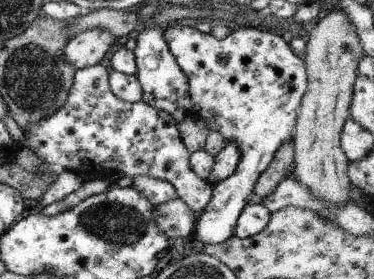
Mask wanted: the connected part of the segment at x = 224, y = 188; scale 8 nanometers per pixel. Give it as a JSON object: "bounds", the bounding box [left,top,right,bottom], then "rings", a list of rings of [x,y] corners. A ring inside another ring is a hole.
{"bounds":[162,23,309,245],"rings":[[[177,23],[176,25],[171,25],[164,29],[162,35],[165,42],[167,42],[171,54],[173,54],[177,64],[181,67],[181,70],[183,70],[187,77],[190,86],[190,99],[192,100],[192,107],[196,116],[205,121],[211,131],[218,132],[227,142],[236,145],[237,150],[239,151],[240,161],[238,162],[237,168],[233,171],[232,175],[229,175],[225,180],[217,182],[217,184],[212,187],[211,198],[209,199],[207,206],[205,206],[199,216],[196,217],[196,223],[194,226],[195,231],[193,232],[193,236],[197,240],[200,240],[205,245],[219,244],[234,235],[237,219],[239,218],[241,211],[246,207],[249,197],[253,194],[254,186],[259,180],[259,177],[265,172],[265,170],[267,170],[269,163],[273,160],[274,154],[285,141],[292,141],[299,105],[301,104],[303,95],[306,92],[309,92],[306,64],[304,57],[301,57],[292,51],[288,37],[284,34],[267,31],[265,29],[238,26],[233,29],[233,32],[229,34],[229,36],[226,36],[224,39],[218,39],[213,33],[202,33],[197,30],[196,27],[193,28],[189,25],[180,25]]]}

